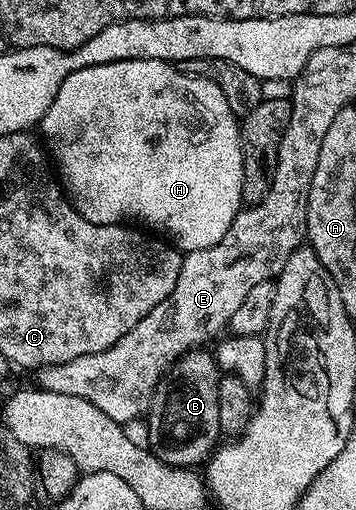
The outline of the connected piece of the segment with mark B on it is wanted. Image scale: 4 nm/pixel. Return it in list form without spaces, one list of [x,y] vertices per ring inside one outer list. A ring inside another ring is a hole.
[[[197,349],[188,351],[177,359],[160,378],[146,412],[146,443],[166,465],[196,469],[207,464],[208,456],[216,450],[222,435],[218,421],[218,381],[221,374],[220,368],[216,365],[215,354],[208,349]]]

